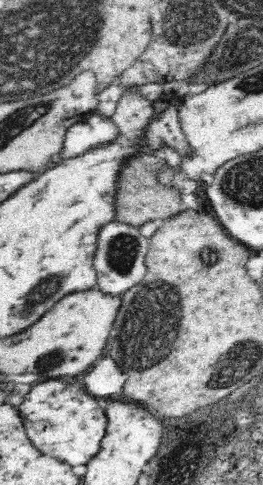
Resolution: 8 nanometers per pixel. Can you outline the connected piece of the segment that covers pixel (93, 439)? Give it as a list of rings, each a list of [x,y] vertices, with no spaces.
[[[39,380],[38,384],[34,383],[30,391],[24,397],[24,402],[16,406],[18,414],[22,416],[22,422],[28,434],[28,439],[32,444],[44,452],[50,454],[54,458],[58,458],[62,462],[68,463],[70,466],[78,466],[78,464],[86,464],[100,450],[101,444],[107,435],[108,417],[107,411],[100,407],[98,398],[88,396],[84,390],[66,384],[64,380]]]

